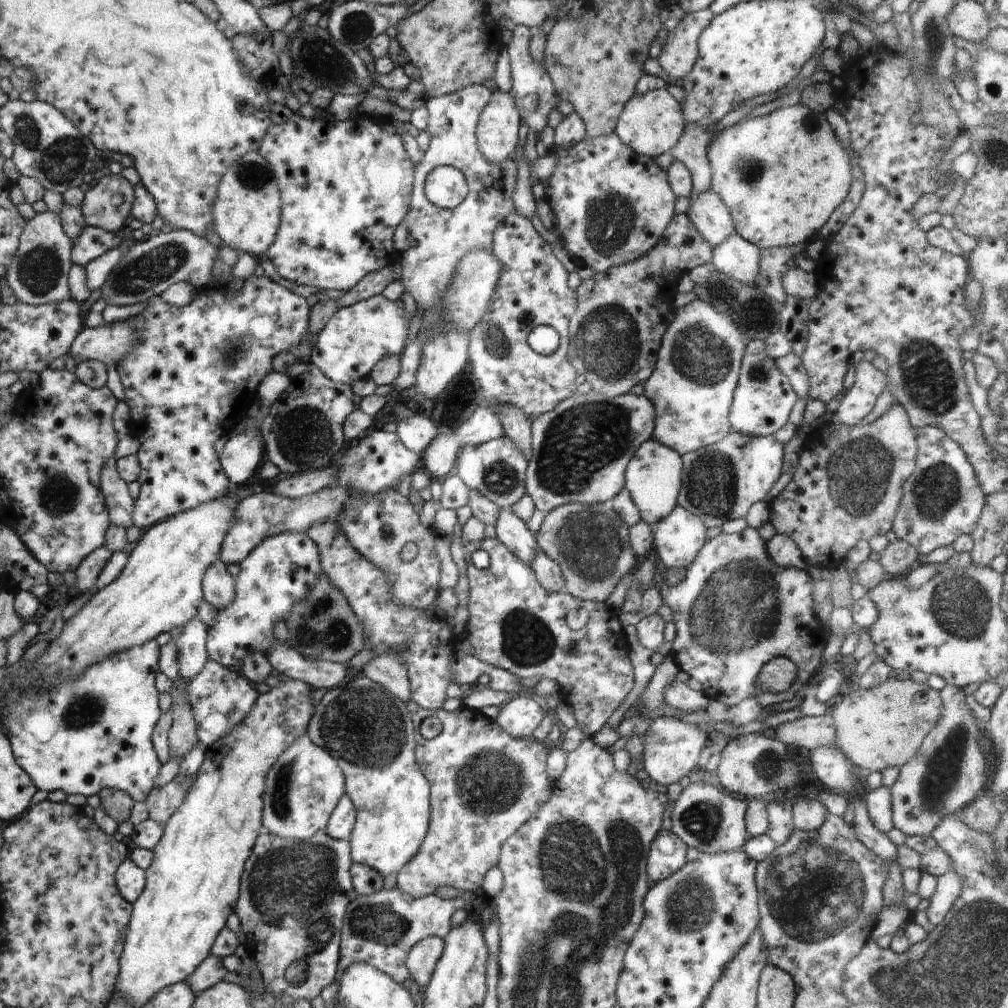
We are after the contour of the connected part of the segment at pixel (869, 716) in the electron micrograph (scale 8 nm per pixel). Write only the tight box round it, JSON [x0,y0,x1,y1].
[831,679,942,773]

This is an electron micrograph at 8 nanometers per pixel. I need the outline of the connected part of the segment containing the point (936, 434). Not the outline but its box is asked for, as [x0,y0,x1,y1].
[891,427,986,558]

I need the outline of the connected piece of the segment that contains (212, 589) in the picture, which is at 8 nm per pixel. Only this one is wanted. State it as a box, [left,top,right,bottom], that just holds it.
[202,561,235,610]

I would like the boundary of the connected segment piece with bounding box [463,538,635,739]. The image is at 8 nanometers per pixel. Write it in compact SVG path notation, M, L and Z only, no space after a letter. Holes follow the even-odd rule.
M497 538L483 539L482 541L470 542L464 544L464 557L466 563L468 564L468 570L466 575L470 581L470 598L468 598L468 611L470 611L470 616L467 620L465 633L463 634L464 639L468 641L468 644L474 648L474 655L479 661L489 664L490 666L495 666L508 671L510 674L516 676L517 679L521 678L531 678L536 677L538 680L541 679L553 679L562 687L566 696L568 696L567 703L574 709L574 718L578 723L577 726L586 735L586 737L597 738L601 729L606 725L609 717L616 711L616 709L622 704L626 699L628 694L634 687L635 677L633 674L633 667L630 661L630 650L629 643L627 642L627 635L625 630L621 626L618 620L618 613L614 610L610 610L605 602L599 601L582 601L581 599L572 597L567 592L549 592L546 591L536 579L534 572L530 569L530 566L519 560L500 540ZM477 550L484 550L490 555L490 566L484 570L478 570L475 568L473 562L471 561L471 555ZM570 610L584 610L588 611L588 624L582 626L580 630L572 630L566 622L566 616Z

